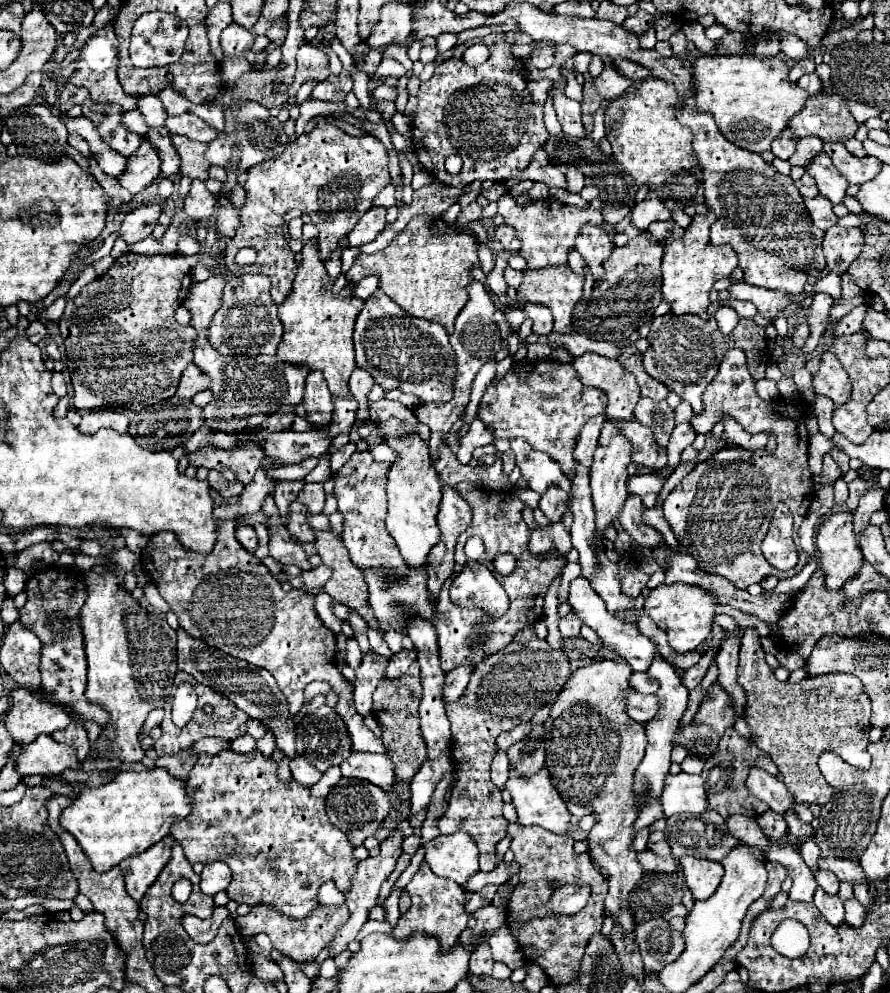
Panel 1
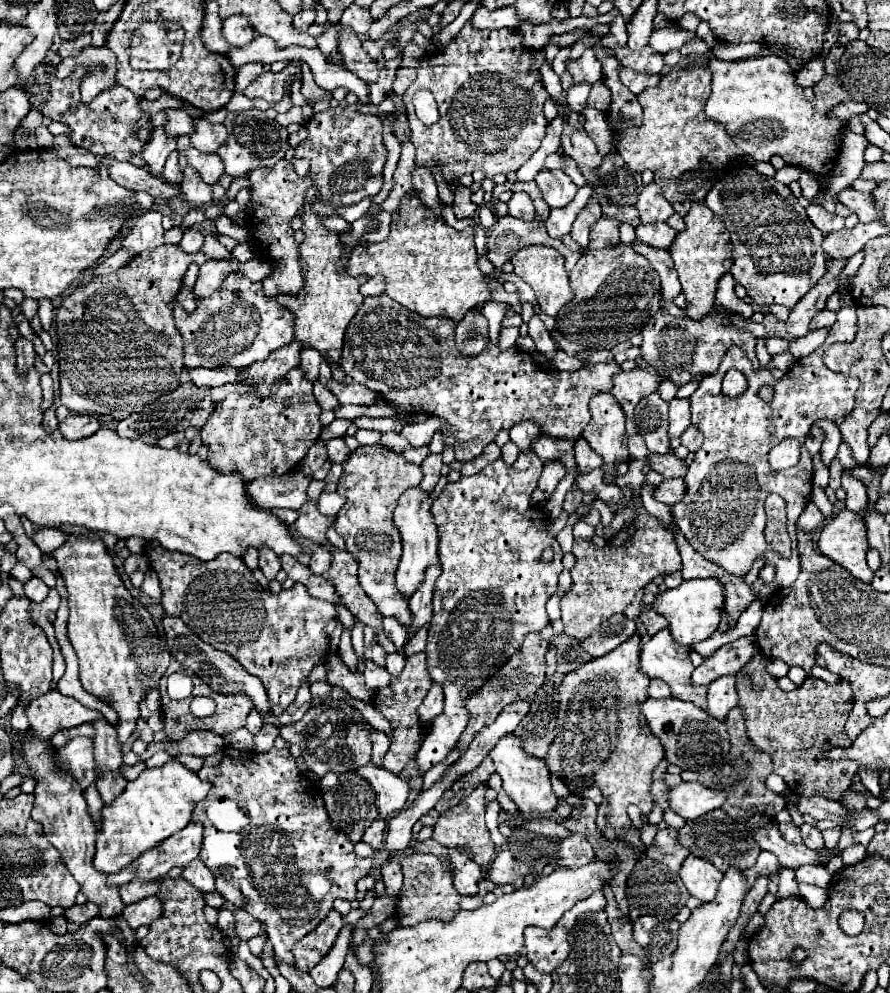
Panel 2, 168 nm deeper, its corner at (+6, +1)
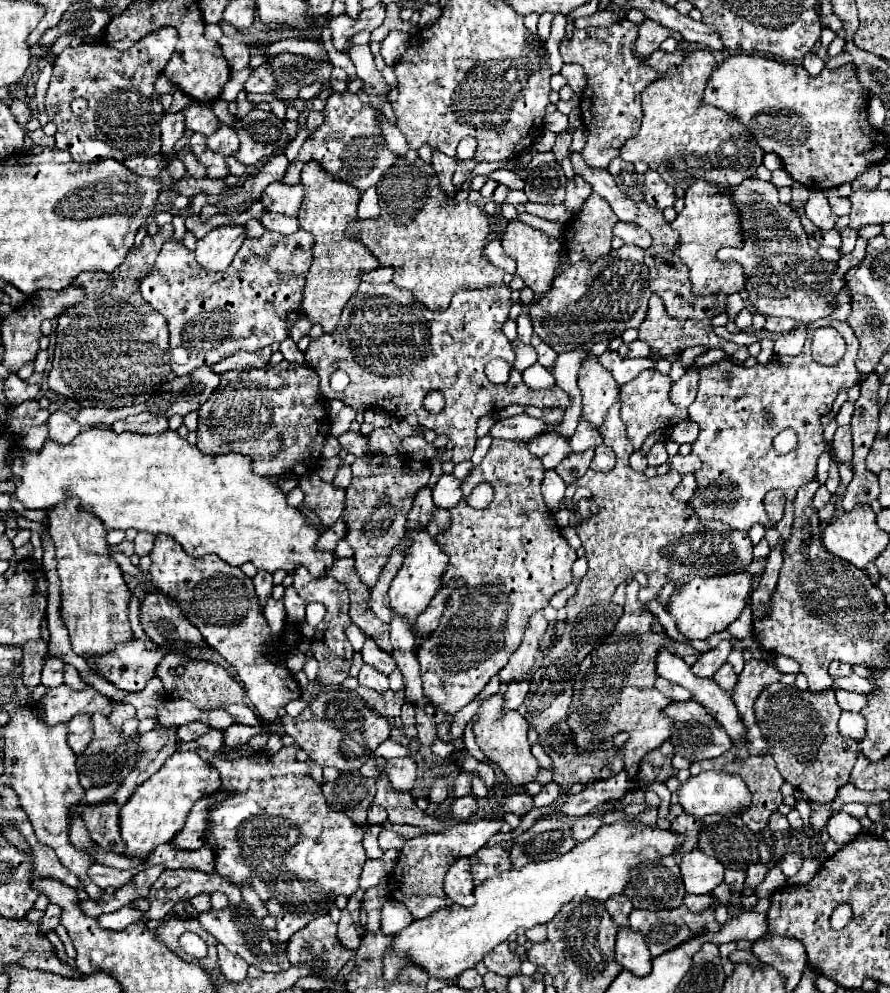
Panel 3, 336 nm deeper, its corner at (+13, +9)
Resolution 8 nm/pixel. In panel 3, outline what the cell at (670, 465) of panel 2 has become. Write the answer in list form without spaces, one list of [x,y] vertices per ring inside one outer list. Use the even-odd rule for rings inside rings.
[[[689,453],[689,455],[675,455],[675,457],[669,459],[669,463],[671,463],[671,469],[679,471],[681,475],[695,473],[697,469],[701,469],[701,461],[693,453]]]

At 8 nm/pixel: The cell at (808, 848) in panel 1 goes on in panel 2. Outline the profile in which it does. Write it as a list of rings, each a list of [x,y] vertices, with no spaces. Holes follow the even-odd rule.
[[[804,823],[802,827],[800,827],[800,831],[802,831],[802,841],[804,841],[804,845],[808,847],[808,849],[812,849],[812,851],[822,851],[824,849],[824,841],[822,841],[822,833],[814,827],[814,825],[808,825],[808,823]]]

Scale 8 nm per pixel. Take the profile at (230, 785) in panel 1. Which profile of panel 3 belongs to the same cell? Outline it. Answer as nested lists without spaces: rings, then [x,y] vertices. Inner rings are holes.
[[[283,747],[279,753],[275,755],[269,755],[269,753],[257,753],[257,755],[251,755],[251,757],[239,757],[235,761],[227,761],[227,759],[211,759],[211,767],[219,771],[221,775],[221,781],[223,781],[223,789],[229,789],[229,797],[223,799],[221,803],[215,805],[215,809],[211,809],[211,827],[209,827],[209,835],[207,835],[207,843],[213,843],[213,845],[221,845],[219,851],[217,851],[217,867],[215,867],[215,873],[223,875],[223,877],[229,877],[235,885],[239,887],[251,887],[257,891],[257,895],[261,897],[261,901],[265,901],[267,909],[269,909],[269,915],[277,919],[277,931],[279,931],[279,941],[285,943],[289,941],[289,937],[293,933],[297,933],[299,929],[303,929],[309,921],[313,921],[315,917],[321,917],[321,915],[327,915],[329,909],[335,905],[335,899],[339,895],[353,895],[357,889],[359,889],[359,875],[361,875],[361,869],[367,861],[367,855],[365,855],[365,849],[361,845],[361,839],[365,835],[365,829],[361,825],[355,825],[345,813],[339,813],[339,811],[333,811],[325,797],[323,797],[323,791],[321,791],[321,783],[317,783],[313,777],[311,777],[311,767],[307,763],[299,763],[297,761],[297,751],[295,747]]]

